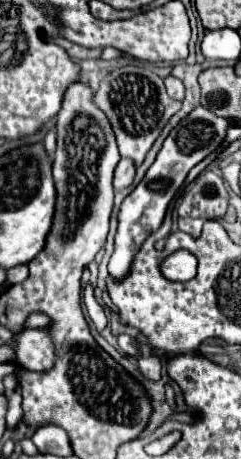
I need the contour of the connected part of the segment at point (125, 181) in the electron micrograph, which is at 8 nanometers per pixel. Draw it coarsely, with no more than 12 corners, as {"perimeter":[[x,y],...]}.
{"perimeter":[[122,158],[114,170],[114,188],[130,186],[136,166]]}

